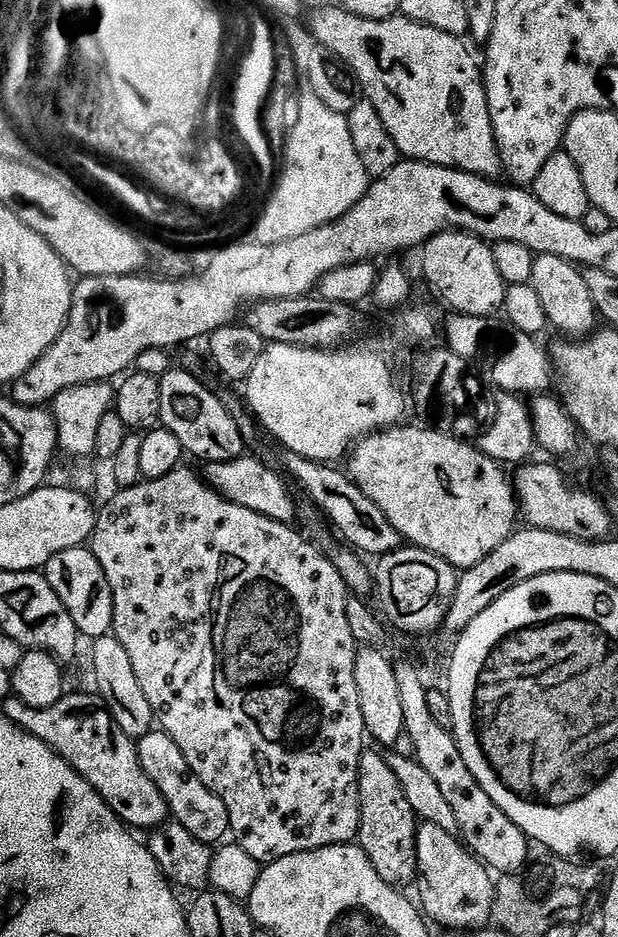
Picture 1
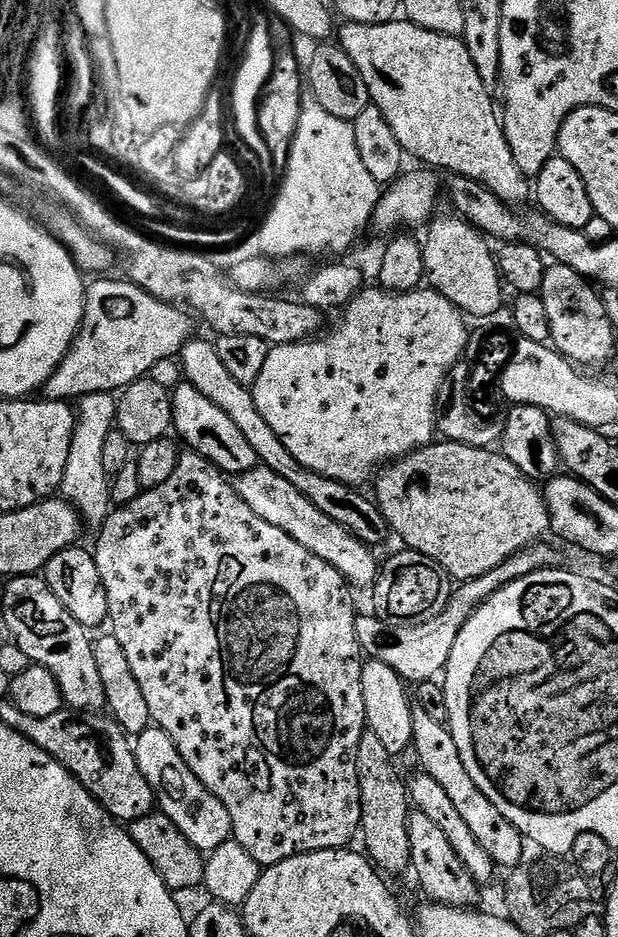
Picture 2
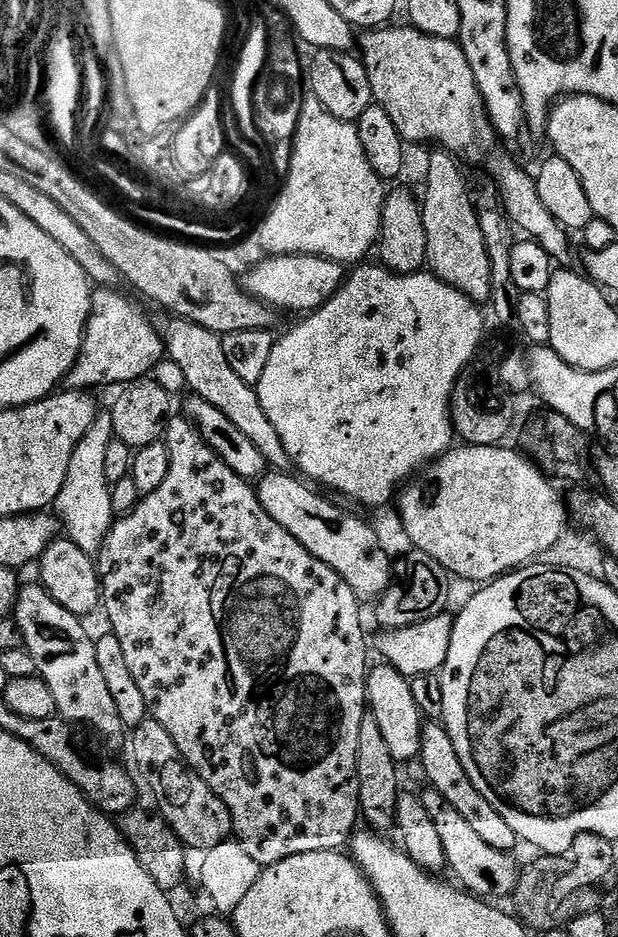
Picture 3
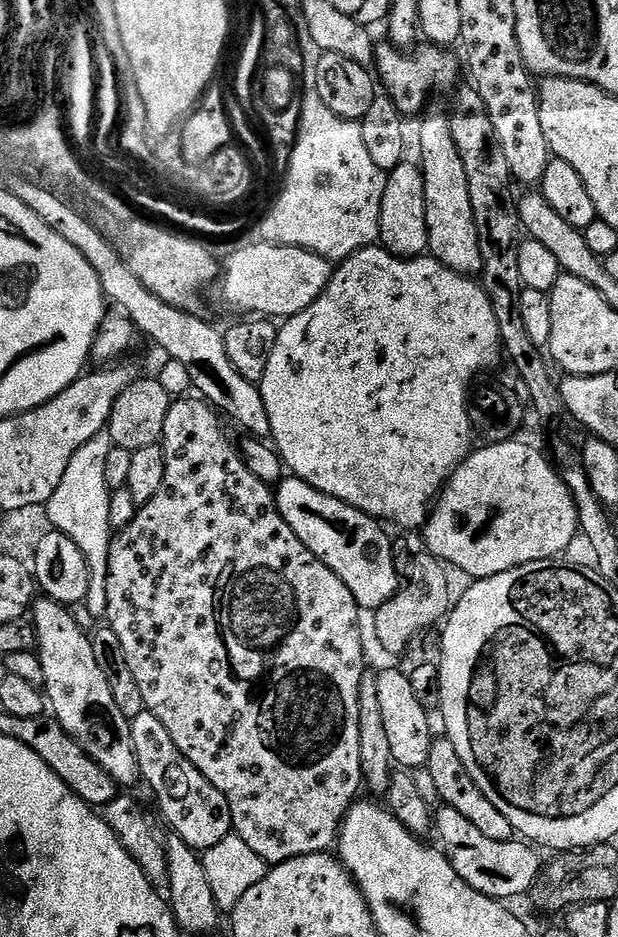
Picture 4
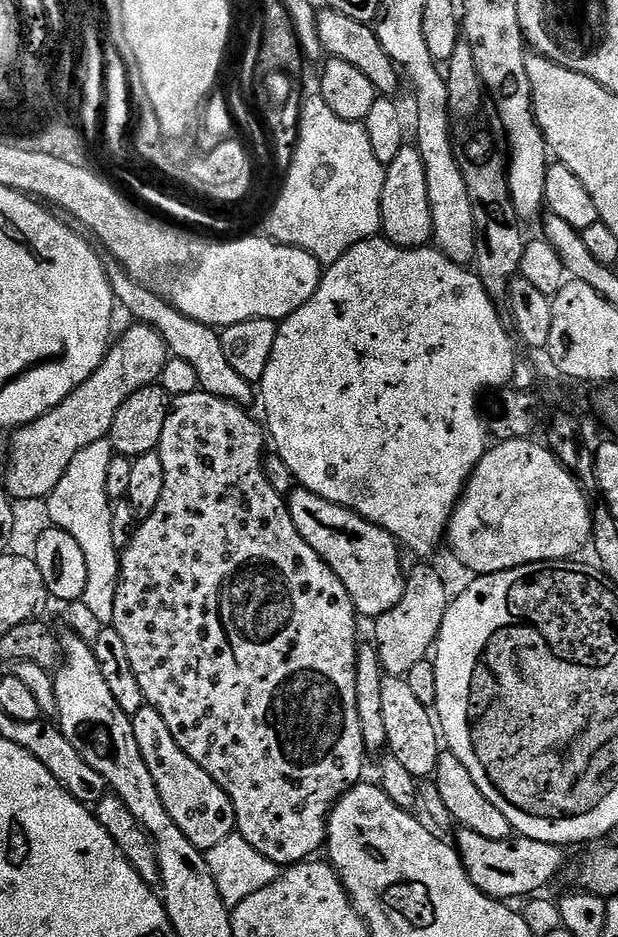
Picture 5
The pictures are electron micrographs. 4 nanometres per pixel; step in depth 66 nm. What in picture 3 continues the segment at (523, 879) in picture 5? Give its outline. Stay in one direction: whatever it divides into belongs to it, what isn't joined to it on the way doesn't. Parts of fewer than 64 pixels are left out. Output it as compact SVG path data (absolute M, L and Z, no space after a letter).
M428 790L423 793L422 799L426 806L426 814L430 814L430 818L434 818L434 827L442 837L442 848L446 850L448 868L461 880L457 881L473 896L481 898L511 897L519 884L521 874L521 869L518 865L516 866L515 855L512 852L494 850L494 846L486 843L467 824L466 818L462 818L462 814L458 814L458 810L454 810L454 806L450 806L450 802L446 802L446 798L442 798L442 794Z

